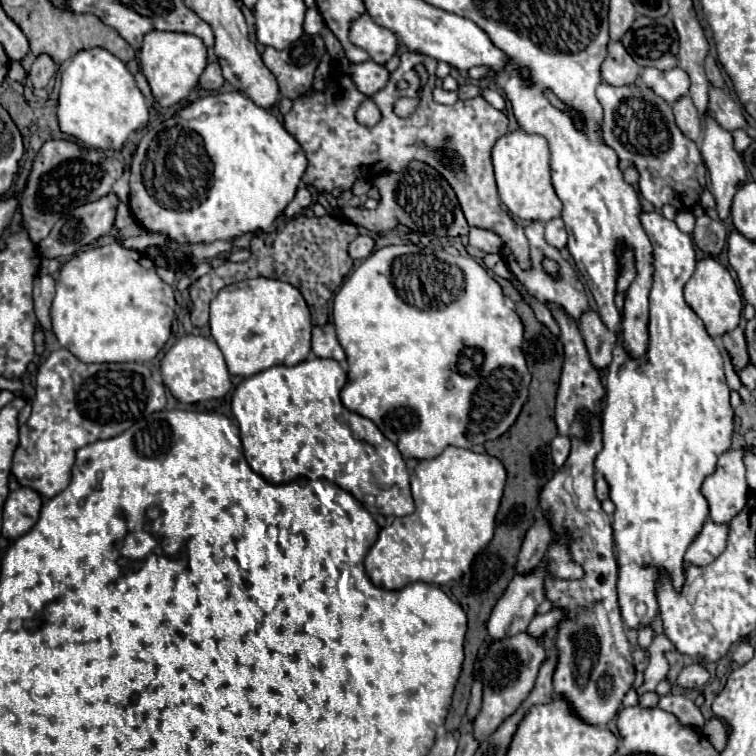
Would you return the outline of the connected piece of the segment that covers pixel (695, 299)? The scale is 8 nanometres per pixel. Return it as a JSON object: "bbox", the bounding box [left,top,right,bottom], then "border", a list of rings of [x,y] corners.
{"bbox":[685,255,743,337],"border":[[[711,255],[697,261],[697,269],[685,285],[685,301],[701,317],[701,321],[705,323],[705,329],[711,337],[719,337],[719,335],[723,335],[723,333],[727,333],[739,325],[741,311],[743,311],[741,293],[733,281],[731,273],[727,271],[727,267],[721,265]]]}

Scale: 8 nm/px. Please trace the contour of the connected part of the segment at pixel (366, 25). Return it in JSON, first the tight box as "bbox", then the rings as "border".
{"bbox":[349,11,397,65],"border":[[[367,11],[351,23],[349,39],[353,45],[357,45],[357,41],[363,41],[359,45],[369,53],[371,61],[379,65],[385,65],[397,49],[397,37],[393,35],[393,31],[373,23],[373,17]]]}

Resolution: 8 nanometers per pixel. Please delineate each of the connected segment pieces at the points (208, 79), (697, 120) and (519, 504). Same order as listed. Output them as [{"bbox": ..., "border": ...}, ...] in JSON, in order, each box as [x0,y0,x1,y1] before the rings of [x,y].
[{"bbox":[201,61,223,89],"border":[[[213,61],[213,63],[207,65],[205,73],[201,75],[201,85],[203,85],[205,89],[217,89],[217,87],[221,87],[221,83],[223,83],[221,65],[219,65],[217,61]]]},{"bbox":[673,95,703,141],"border":[[[689,95],[681,97],[673,105],[673,113],[675,113],[675,121],[681,127],[683,135],[689,137],[691,141],[699,141],[699,137],[703,133],[703,119],[701,119],[697,107],[693,105],[693,101],[689,99]]]},{"bbox":[451,299,563,719],"border":[[[525,299],[515,303],[515,307],[517,307],[517,313],[525,325],[523,351],[525,351],[527,367],[533,375],[533,381],[529,385],[529,399],[527,399],[517,423],[501,439],[485,443],[487,453],[501,459],[501,463],[505,465],[507,485],[505,485],[505,493],[503,493],[501,507],[497,513],[495,537],[475,557],[471,571],[459,583],[455,583],[451,589],[453,597],[457,599],[457,603],[461,603],[463,611],[467,613],[467,619],[469,619],[469,629],[467,629],[467,637],[465,637],[465,643],[467,643],[465,645],[465,661],[463,661],[463,671],[461,671],[461,677],[457,681],[455,695],[453,695],[451,719],[461,719],[465,715],[465,709],[469,703],[469,691],[473,685],[473,669],[475,669],[477,653],[479,653],[479,647],[483,645],[483,641],[487,639],[487,625],[485,623],[489,621],[489,615],[491,615],[497,599],[503,595],[505,587],[509,585],[509,581],[515,575],[517,555],[519,555],[523,537],[535,521],[535,513],[537,513],[537,505],[539,505],[539,491],[553,477],[553,461],[547,455],[549,455],[549,443],[557,435],[553,413],[555,413],[557,383],[559,383],[561,367],[563,367],[563,345],[561,345],[559,337],[555,337],[545,325],[541,325],[535,319],[535,313]]]}]

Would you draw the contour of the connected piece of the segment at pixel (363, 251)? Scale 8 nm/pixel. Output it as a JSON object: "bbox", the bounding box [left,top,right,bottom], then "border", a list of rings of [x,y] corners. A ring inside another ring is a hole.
{"bbox":[349,235,375,259],"border":[[[359,235],[359,237],[349,245],[349,255],[351,255],[353,259],[365,259],[365,257],[369,257],[369,255],[373,253],[373,249],[375,249],[373,237],[369,237],[369,235]]]}

